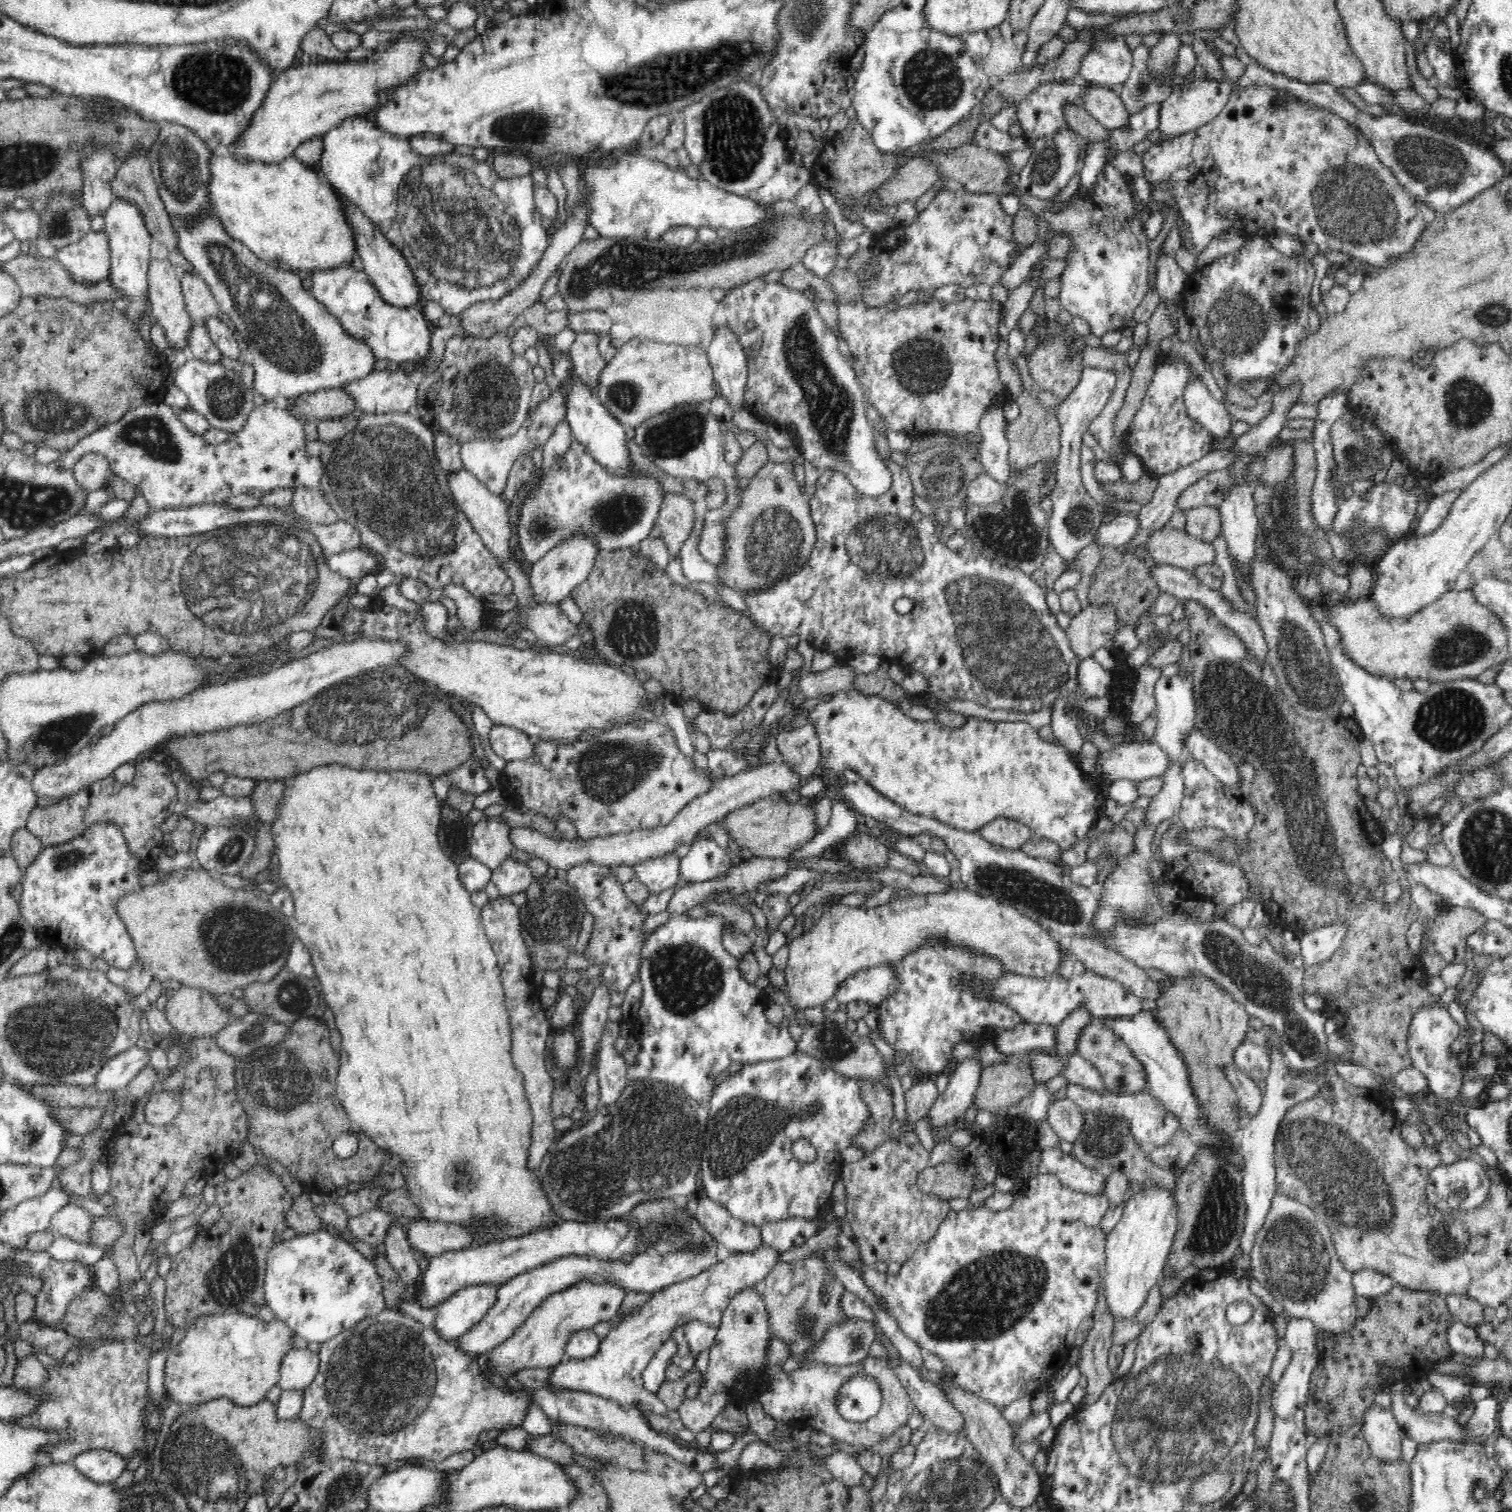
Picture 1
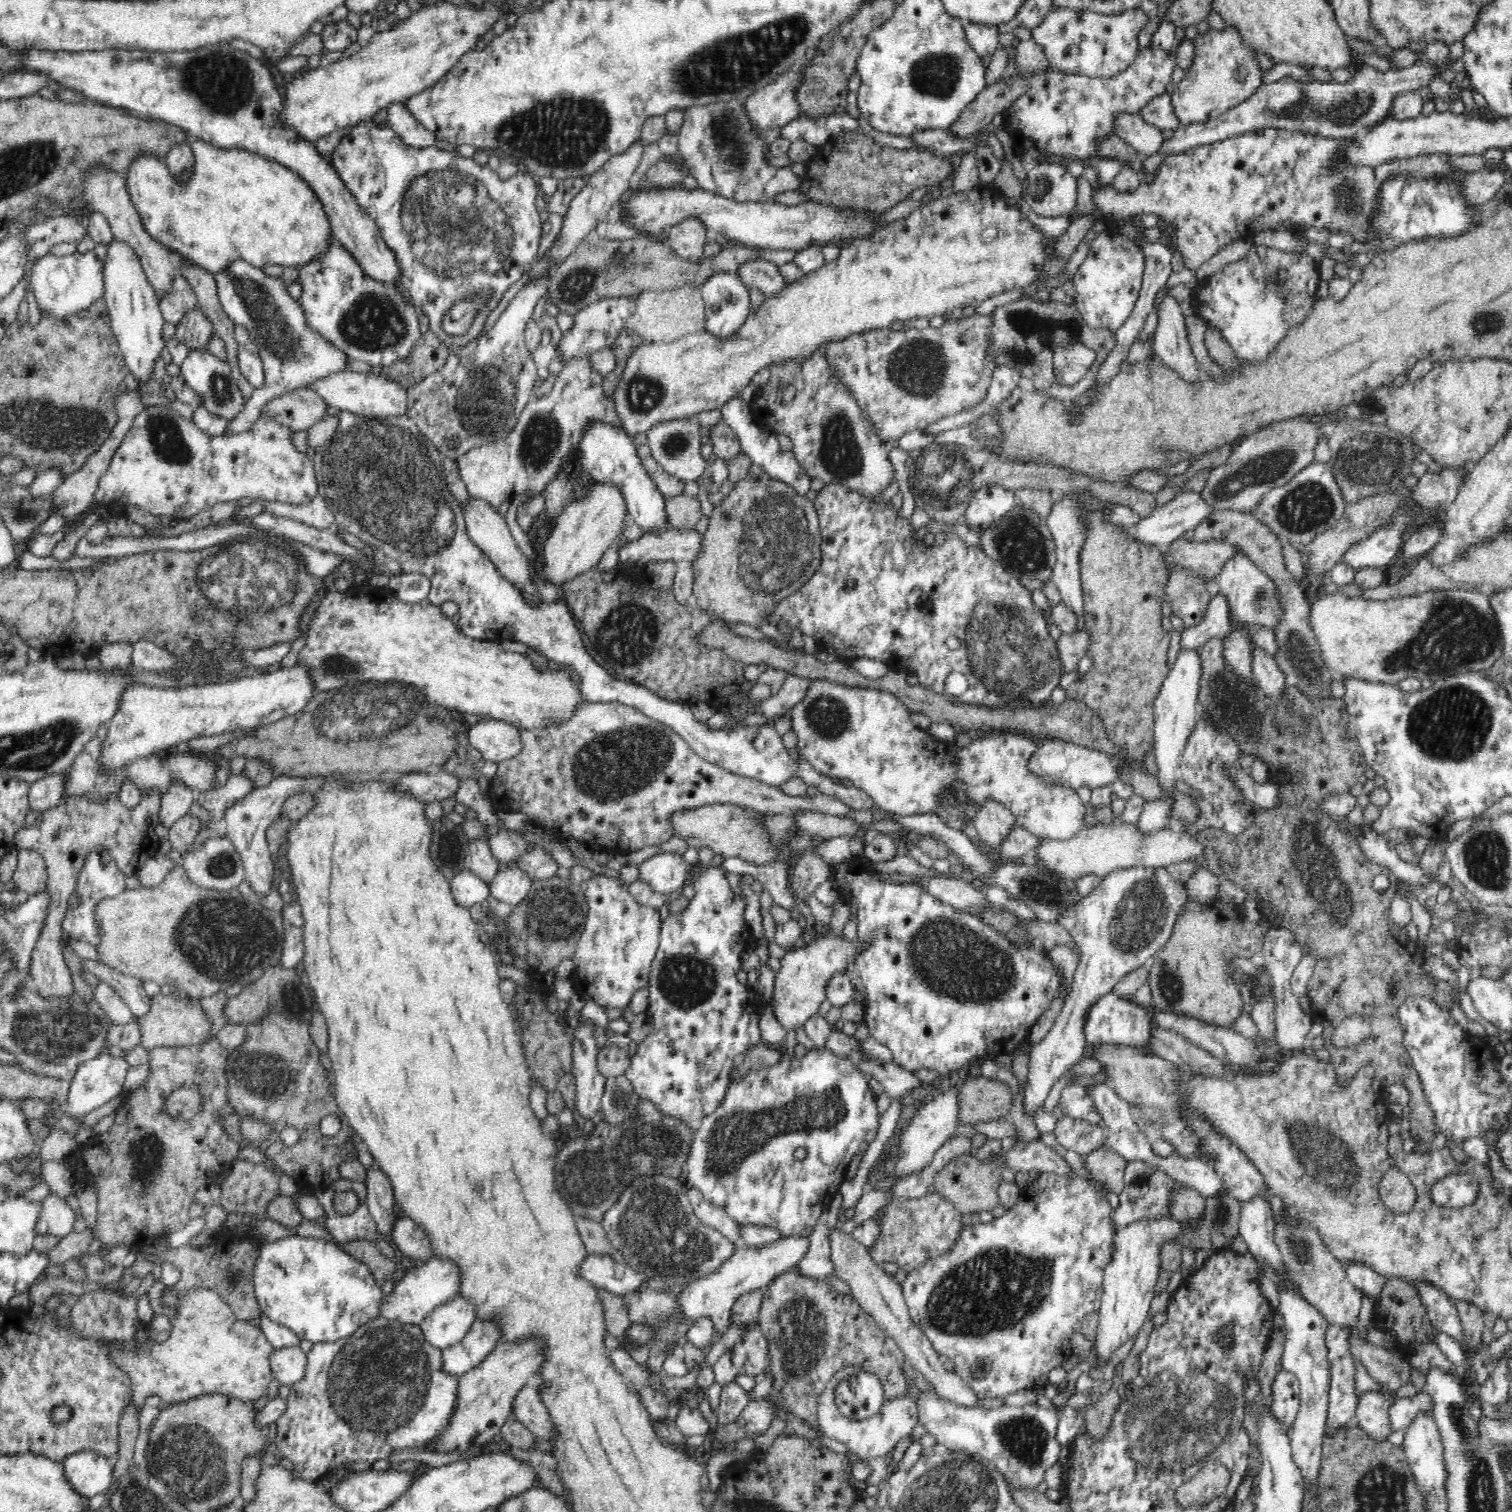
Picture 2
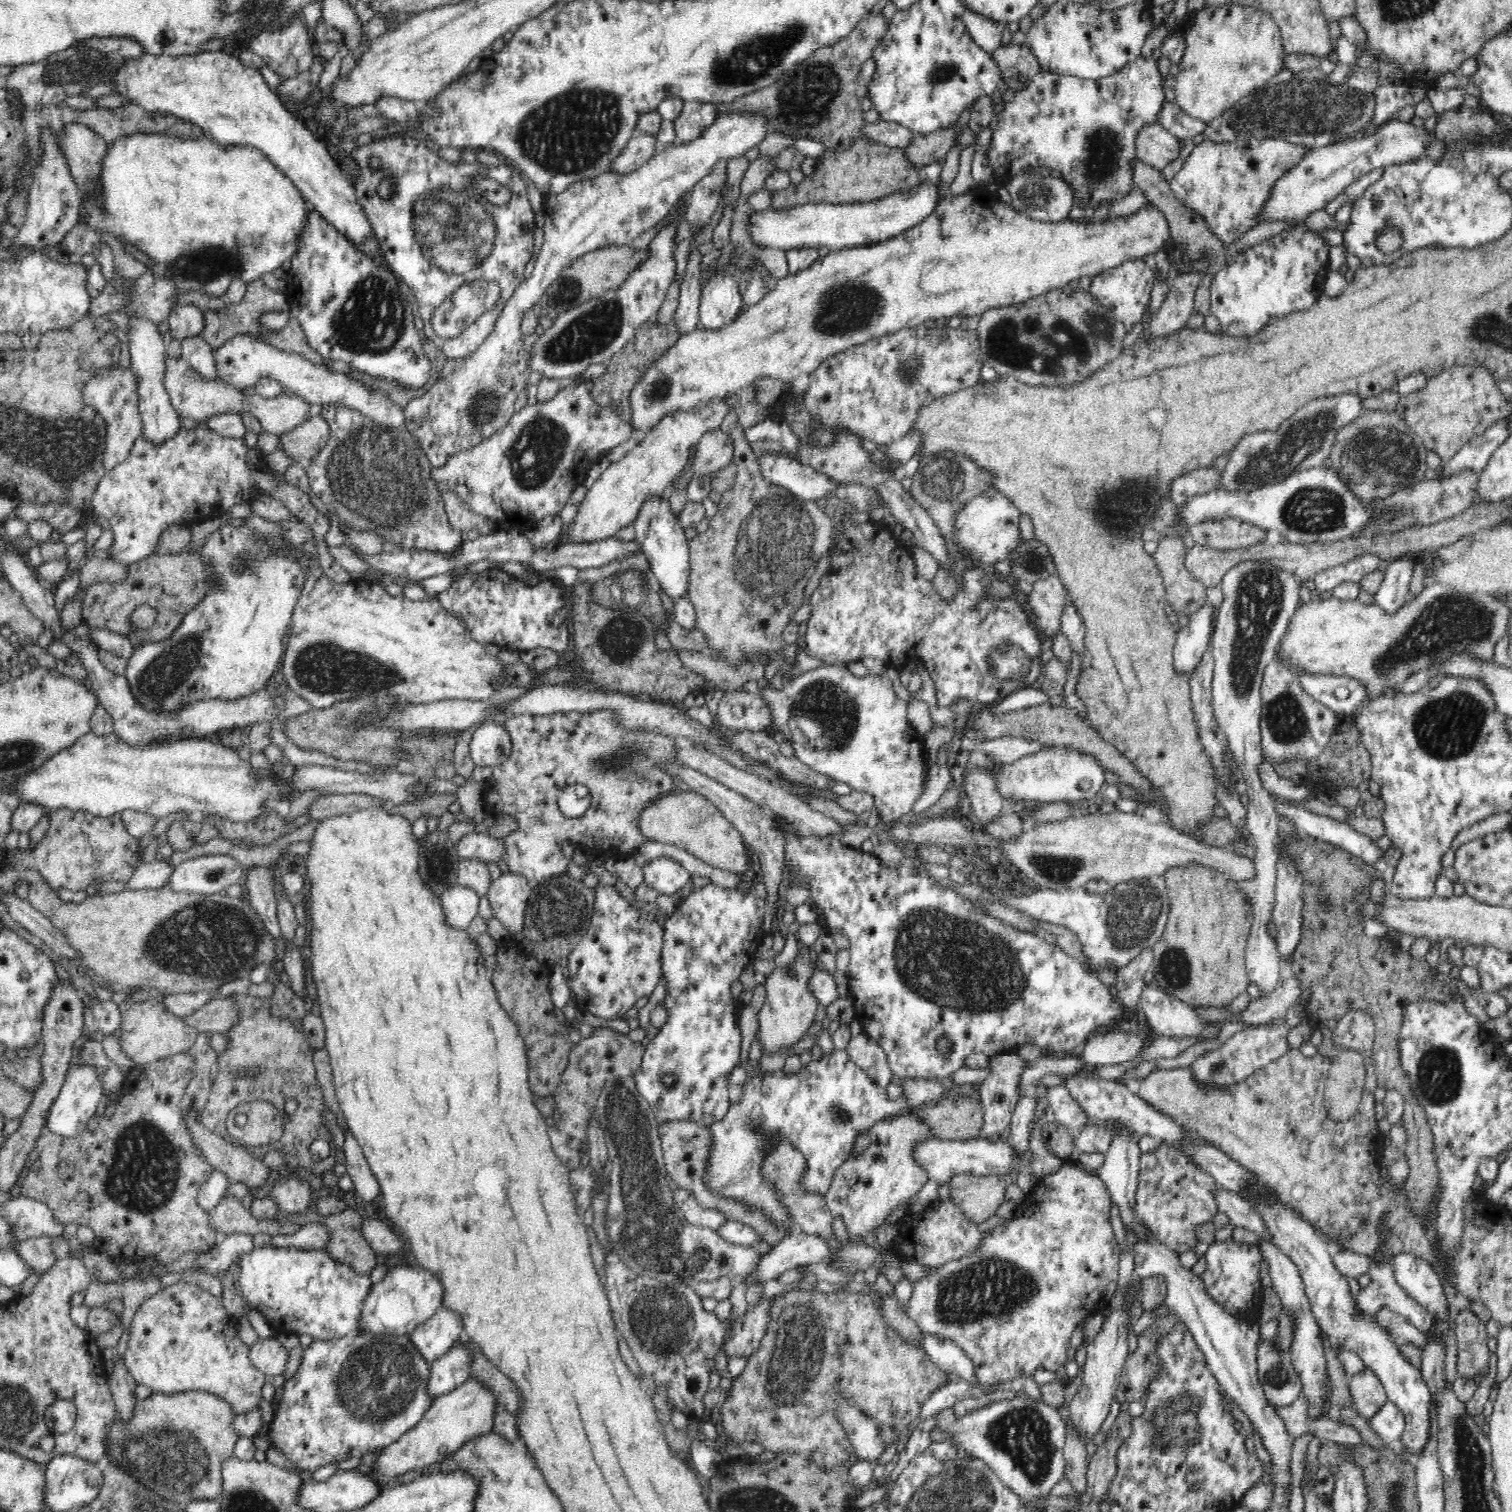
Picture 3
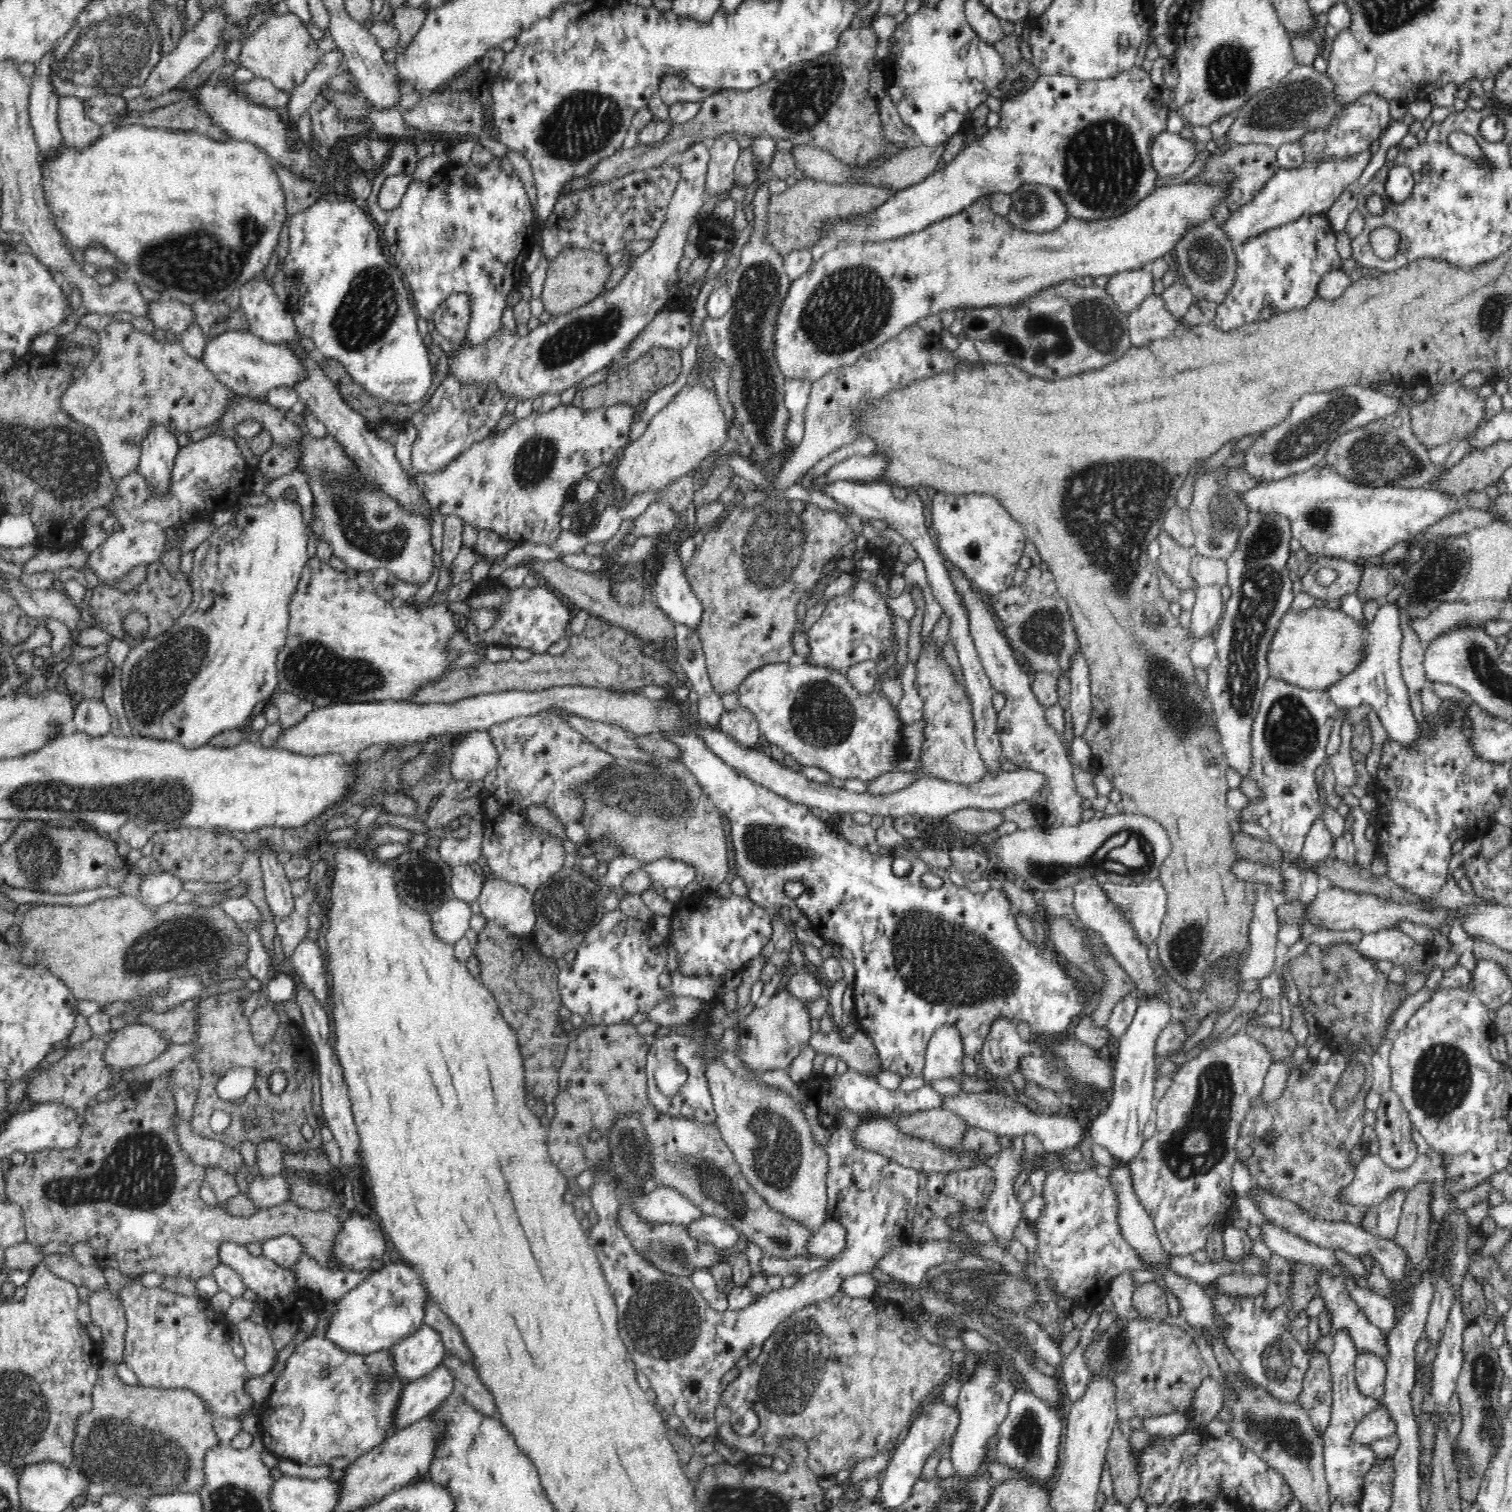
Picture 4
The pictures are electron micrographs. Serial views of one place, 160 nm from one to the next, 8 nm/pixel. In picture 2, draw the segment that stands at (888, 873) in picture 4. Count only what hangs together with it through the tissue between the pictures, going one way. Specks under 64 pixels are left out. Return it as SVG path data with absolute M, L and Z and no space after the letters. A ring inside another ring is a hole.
M863 855L843 860L842 862L829 865L830 878L835 881L838 892L843 896L845 902L856 906L856 916L858 919L857 932L862 937L867 937L873 933L877 942L874 942L868 950L857 956L856 972L858 974L864 992L866 992L866 1002L863 1002L863 1022L866 1023L870 1031L870 1037L878 1040L880 1044L886 1046L894 1056L893 1064L908 1071L917 1071L920 1069L935 1070L940 1076L951 1074L953 1071L962 1069L968 1065L974 1057L982 1057L984 1054L994 1057L1000 1055L1010 1055L1023 1044L1028 1042L1030 1029L1042 1014L1044 1010L1050 1008L1052 1000L1058 998L1060 988L1062 988L1062 975L1058 971L1052 959L1039 954L1038 950L1017 950L1011 946L1010 942L1001 938L995 930L991 930L986 923L979 922L974 915L959 914L958 909L942 901L936 900L936 897L922 889L918 883L895 883L884 882L882 875L872 871L870 861ZM1113 992L1101 996L1089 1009L1084 1021L1084 1037L1090 1044L1122 1044L1146 1048L1150 1040L1150 1019L1152 1014L1146 1014L1148 1009L1121 999Z

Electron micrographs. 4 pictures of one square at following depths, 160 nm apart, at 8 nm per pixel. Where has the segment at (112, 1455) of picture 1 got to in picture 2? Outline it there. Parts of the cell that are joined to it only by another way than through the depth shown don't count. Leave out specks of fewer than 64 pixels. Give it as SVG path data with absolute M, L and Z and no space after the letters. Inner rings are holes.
M97 1452L74 1453L62 1463L70 1485L82 1496L106 1493L113 1482L113 1461Z

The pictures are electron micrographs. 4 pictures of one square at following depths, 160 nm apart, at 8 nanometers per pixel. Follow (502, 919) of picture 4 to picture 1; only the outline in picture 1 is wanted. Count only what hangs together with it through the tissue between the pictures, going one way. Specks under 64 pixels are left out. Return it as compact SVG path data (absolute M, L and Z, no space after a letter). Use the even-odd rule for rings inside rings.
M510 857L504 859L491 874L491 880L501 896L512 896L526 891L533 879L531 868L527 863L514 861Z

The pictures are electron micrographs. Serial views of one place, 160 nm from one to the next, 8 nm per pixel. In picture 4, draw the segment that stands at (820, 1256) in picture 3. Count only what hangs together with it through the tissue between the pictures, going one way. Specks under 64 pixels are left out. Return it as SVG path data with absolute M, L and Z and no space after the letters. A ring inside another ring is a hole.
M826 1220L812 1236L807 1238L806 1252L830 1260L846 1246L846 1228L838 1221Z

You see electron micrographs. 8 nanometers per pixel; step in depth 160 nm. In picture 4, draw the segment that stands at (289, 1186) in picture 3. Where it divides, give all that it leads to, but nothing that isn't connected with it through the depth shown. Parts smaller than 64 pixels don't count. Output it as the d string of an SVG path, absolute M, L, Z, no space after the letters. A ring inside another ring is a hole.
M261 1174L254 1176L248 1184L247 1197L258 1209L270 1208L289 1200L288 1181L285 1174L264 1178Z

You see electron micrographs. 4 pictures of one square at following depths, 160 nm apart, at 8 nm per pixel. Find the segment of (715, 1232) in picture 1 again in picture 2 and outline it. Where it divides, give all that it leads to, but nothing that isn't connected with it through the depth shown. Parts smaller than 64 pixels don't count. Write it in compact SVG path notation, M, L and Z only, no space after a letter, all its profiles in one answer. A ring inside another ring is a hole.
M688 1186L686 1194L696 1216L702 1223L718 1230L730 1242L733 1242L734 1246L742 1245L740 1224L726 1212L724 1207L714 1205L712 1201L704 1197L703 1192L694 1187Z

